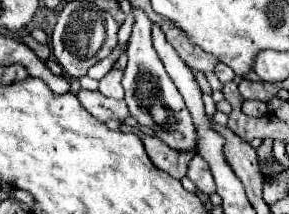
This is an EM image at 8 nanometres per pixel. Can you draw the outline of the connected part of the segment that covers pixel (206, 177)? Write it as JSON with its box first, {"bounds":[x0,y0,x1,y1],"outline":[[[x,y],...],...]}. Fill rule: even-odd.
{"bounds":[187,155,215,195],"outline":[[[195,155],[195,157],[191,159],[187,177],[199,187],[201,193],[205,193],[205,195],[215,193],[215,181],[213,181],[213,175],[211,175],[209,165],[205,163],[205,159],[203,159],[201,155]]]}

